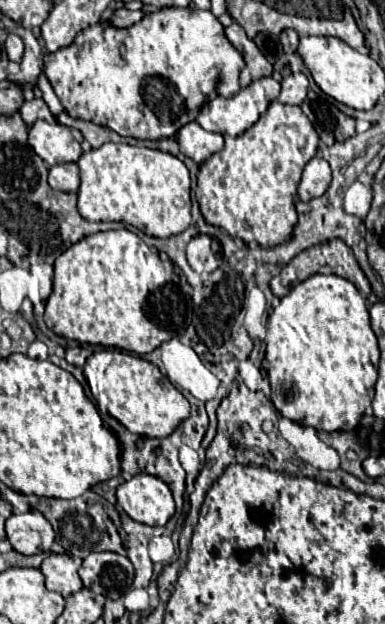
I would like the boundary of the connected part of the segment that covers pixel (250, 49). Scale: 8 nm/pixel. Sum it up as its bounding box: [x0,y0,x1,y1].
[226,22,272,88]

